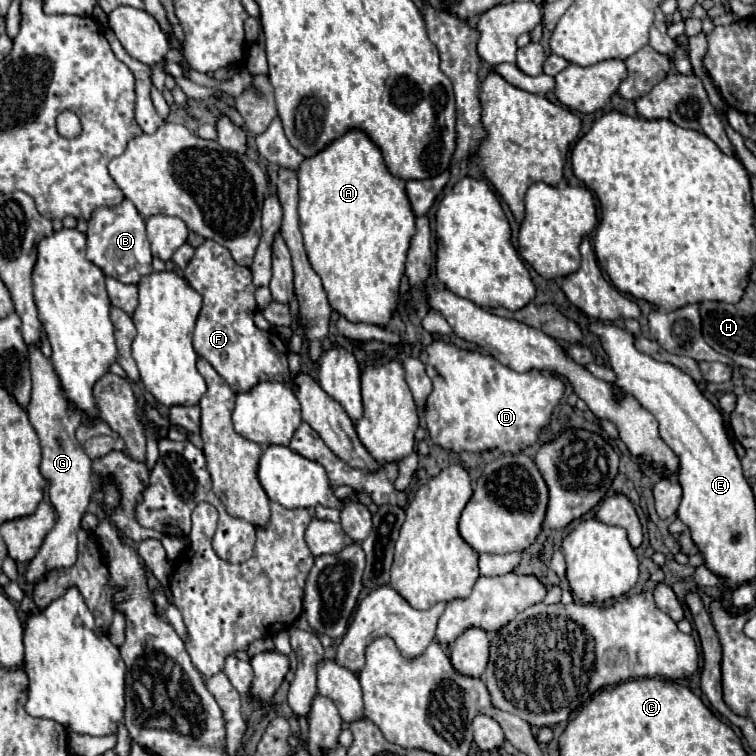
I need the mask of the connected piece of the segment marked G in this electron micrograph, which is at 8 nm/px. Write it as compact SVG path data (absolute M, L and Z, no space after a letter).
M30 344L28 354L30 354L30 374L32 374L32 396L28 404L28 416L42 444L40 474L50 484L48 496L58 512L56 526L48 532L40 552L34 556L34 560L26 570L28 582L36 582L36 576L42 576L44 572L48 572L48 568L68 568L76 562L80 520L86 514L94 492L94 478L92 478L94 474L92 474L92 460L80 448L80 442L76 438L76 428L82 424L86 414L70 404L50 358L42 354L40 346Z

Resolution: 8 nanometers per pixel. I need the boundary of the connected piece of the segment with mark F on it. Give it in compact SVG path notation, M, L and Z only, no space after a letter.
M204 240L186 266L184 278L204 298L194 328L194 350L214 366L214 370L232 386L234 392L244 392L260 380L288 380L286 344L280 338L278 344L274 344L274 336L270 332L258 330L254 324L258 306L250 268L236 264L228 248L214 240Z

